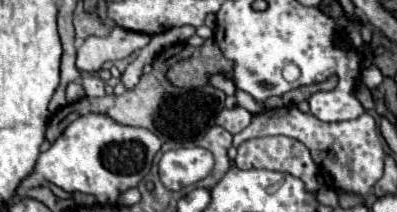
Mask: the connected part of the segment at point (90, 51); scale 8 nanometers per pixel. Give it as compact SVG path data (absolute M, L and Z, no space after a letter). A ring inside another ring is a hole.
M114 28L110 36L96 38L90 36L78 48L78 70L98 72L106 60L122 60L132 52L144 48L152 36L144 36L142 32L128 32L124 28Z

